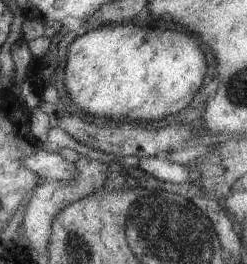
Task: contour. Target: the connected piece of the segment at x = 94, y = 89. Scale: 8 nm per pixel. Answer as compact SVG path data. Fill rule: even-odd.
M129 23L129 25L99 25L93 31L83 30L69 43L66 49L66 63L63 75L65 75L63 85L70 103L77 108L77 111L88 114L94 120L103 121L113 118L118 119L120 122L122 120L127 122L136 122L137 120L155 121L181 111L195 97L195 93L199 89L199 85L203 83L203 77L205 77L205 59L203 59L203 53L199 51L199 45L195 43L195 39L189 37L187 33L175 33L175 31L163 31L163 29L147 29L147 27L133 25L133 23Z

